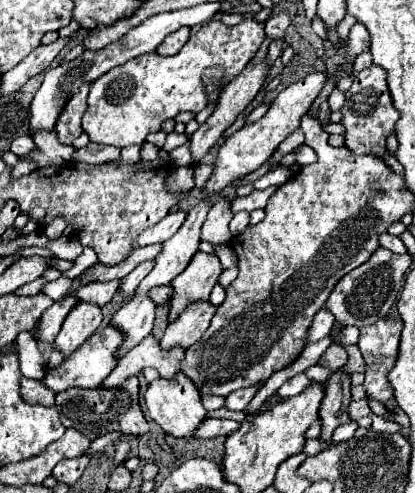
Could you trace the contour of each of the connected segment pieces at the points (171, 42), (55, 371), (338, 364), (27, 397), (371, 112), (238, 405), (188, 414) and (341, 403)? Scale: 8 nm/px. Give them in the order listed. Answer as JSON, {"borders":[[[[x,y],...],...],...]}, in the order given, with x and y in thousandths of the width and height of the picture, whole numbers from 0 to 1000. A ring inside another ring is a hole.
{"borders":[[[[434,57],[434,61],[424,61],[424,65],[414,65],[386,93],[381,93],[381,110],[386,114],[414,114],[414,110],[424,110],[443,89],[448,89],[448,81],[458,77],[458,61],[453,57]]],[[[255,661],[236,673],[227,673],[173,718],[154,722],[145,742],[111,751],[111,763],[101,775],[130,799],[145,799],[164,787],[231,787],[231,779],[241,779],[241,771],[251,771],[251,763],[260,763],[260,755],[270,755],[270,746],[280,742],[280,730],[270,730],[270,714],[280,714],[280,706],[289,706],[289,673],[270,669],[270,661]]],[[[800,698],[800,702],[781,714],[781,722],[771,726],[771,742],[790,742],[790,746],[800,746],[800,751],[824,746],[834,734],[839,734],[839,718],[834,718],[834,710],[829,710],[819,698]]],[[[58,767],[48,771],[48,803],[58,807],[58,815],[67,819],[106,819],[106,824],[130,824],[130,807],[125,795],[116,795],[96,771],[77,771],[77,767]]],[[[896,130],[877,138],[848,166],[848,178],[834,187],[834,207],[819,219],[824,256],[834,260],[829,292],[858,312],[896,312],[925,320],[930,312],[930,280],[949,272],[949,252],[959,243],[959,223],[945,215],[945,199],[930,170],[925,138]]],[[[583,787],[583,791],[569,791],[569,795],[549,799],[545,815],[540,815],[540,828],[545,832],[593,832],[593,824],[612,807],[617,791],[622,787]]],[[[434,755],[434,763],[424,763],[424,771],[381,767],[381,771],[361,775],[361,783],[352,791],[352,828],[366,844],[366,852],[390,872],[400,872],[410,884],[424,884],[424,888],[467,888],[467,876],[496,852],[496,832],[482,815],[482,795],[463,779],[463,771],[453,763],[443,763],[439,755]]],[[[800,759],[800,767],[786,775],[781,811],[771,819],[771,892],[800,901],[800,876],[810,872],[810,864],[843,856],[834,840],[843,815],[843,759]]]]}

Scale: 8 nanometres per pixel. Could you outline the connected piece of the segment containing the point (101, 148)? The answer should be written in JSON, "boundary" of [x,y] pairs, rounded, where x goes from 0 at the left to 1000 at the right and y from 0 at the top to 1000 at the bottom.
{"boundary":[[[217,288],[202,300],[178,304],[173,312],[178,329],[207,329],[207,333],[246,333],[246,329],[284,325],[284,320],[289,320],[289,300],[255,296],[255,292],[227,292],[227,288]]]}

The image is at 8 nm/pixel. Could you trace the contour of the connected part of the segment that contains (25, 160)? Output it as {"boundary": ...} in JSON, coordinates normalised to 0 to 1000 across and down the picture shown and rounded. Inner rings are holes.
{"boundary":[[[96,264],[92,272],[72,268],[72,276],[82,284],[82,304],[43,320],[43,333],[29,341],[29,361],[48,361],[92,341],[145,337],[154,329],[169,329],[173,296],[145,292],[130,264]]]}

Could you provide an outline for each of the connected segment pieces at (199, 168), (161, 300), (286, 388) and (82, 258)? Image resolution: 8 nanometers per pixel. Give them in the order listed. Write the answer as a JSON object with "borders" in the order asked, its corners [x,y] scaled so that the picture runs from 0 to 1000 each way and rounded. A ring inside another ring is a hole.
{"borders":[[[[482,333],[470,339],[470,379],[487,381],[496,365],[506,361],[516,345],[516,335]]],[[[376,580],[357,592],[361,609],[371,609],[371,617],[405,617],[410,600],[414,600],[414,584],[410,580]]],[[[713,759],[713,763],[699,767],[689,779],[675,783],[670,799],[684,803],[684,807],[699,807],[699,803],[713,803],[713,799],[733,795],[742,783],[752,783],[752,771],[747,771],[737,759]]],[[[202,501],[200,513],[176,531],[176,542],[149,554],[166,566],[186,564],[200,550],[236,531],[231,513],[222,503]]]]}

